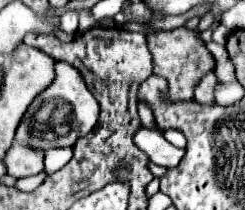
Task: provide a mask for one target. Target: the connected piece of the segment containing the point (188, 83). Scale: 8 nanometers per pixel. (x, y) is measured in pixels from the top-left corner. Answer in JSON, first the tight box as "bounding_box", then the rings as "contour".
{"bounding_box":[148,28,216,102],"contour":[[[176,28],[166,34],[150,34],[148,36],[148,50],[154,56],[154,74],[160,74],[168,80],[166,90],[166,102],[182,102],[182,100],[194,100],[194,90],[198,82],[208,74],[216,70],[216,58],[206,48],[204,40],[196,30]]]}

